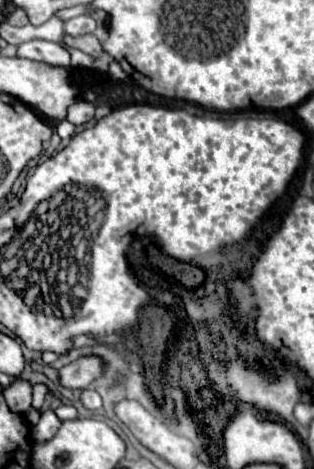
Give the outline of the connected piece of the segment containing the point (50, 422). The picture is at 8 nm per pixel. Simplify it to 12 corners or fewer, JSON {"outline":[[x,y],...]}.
{"outline":[[53,410],[41,414],[33,426],[33,440],[43,444],[51,440],[61,426]]}

